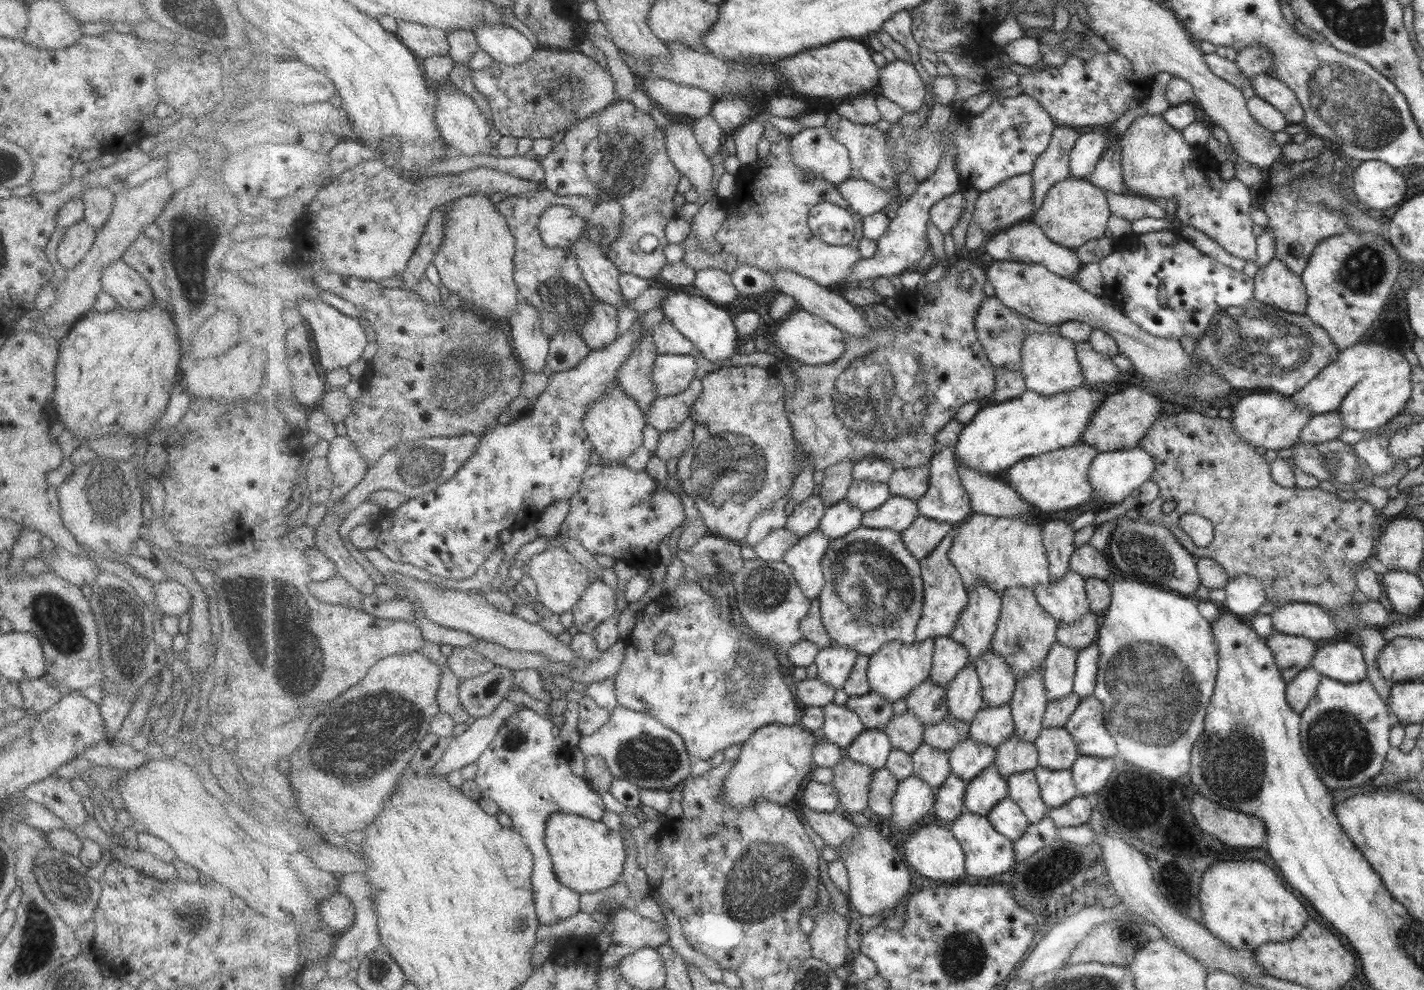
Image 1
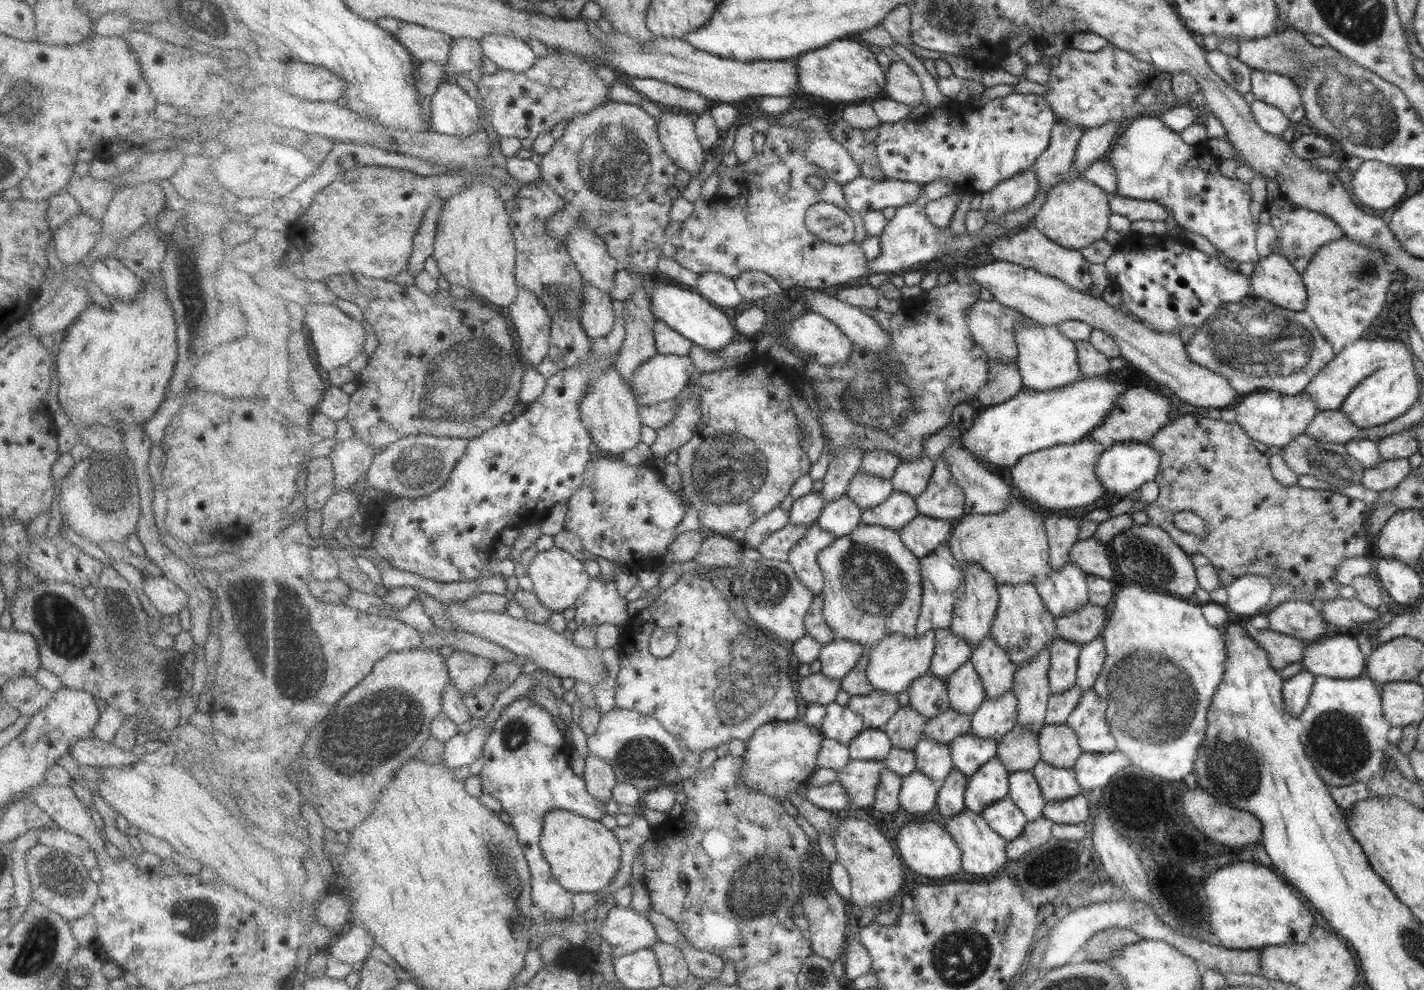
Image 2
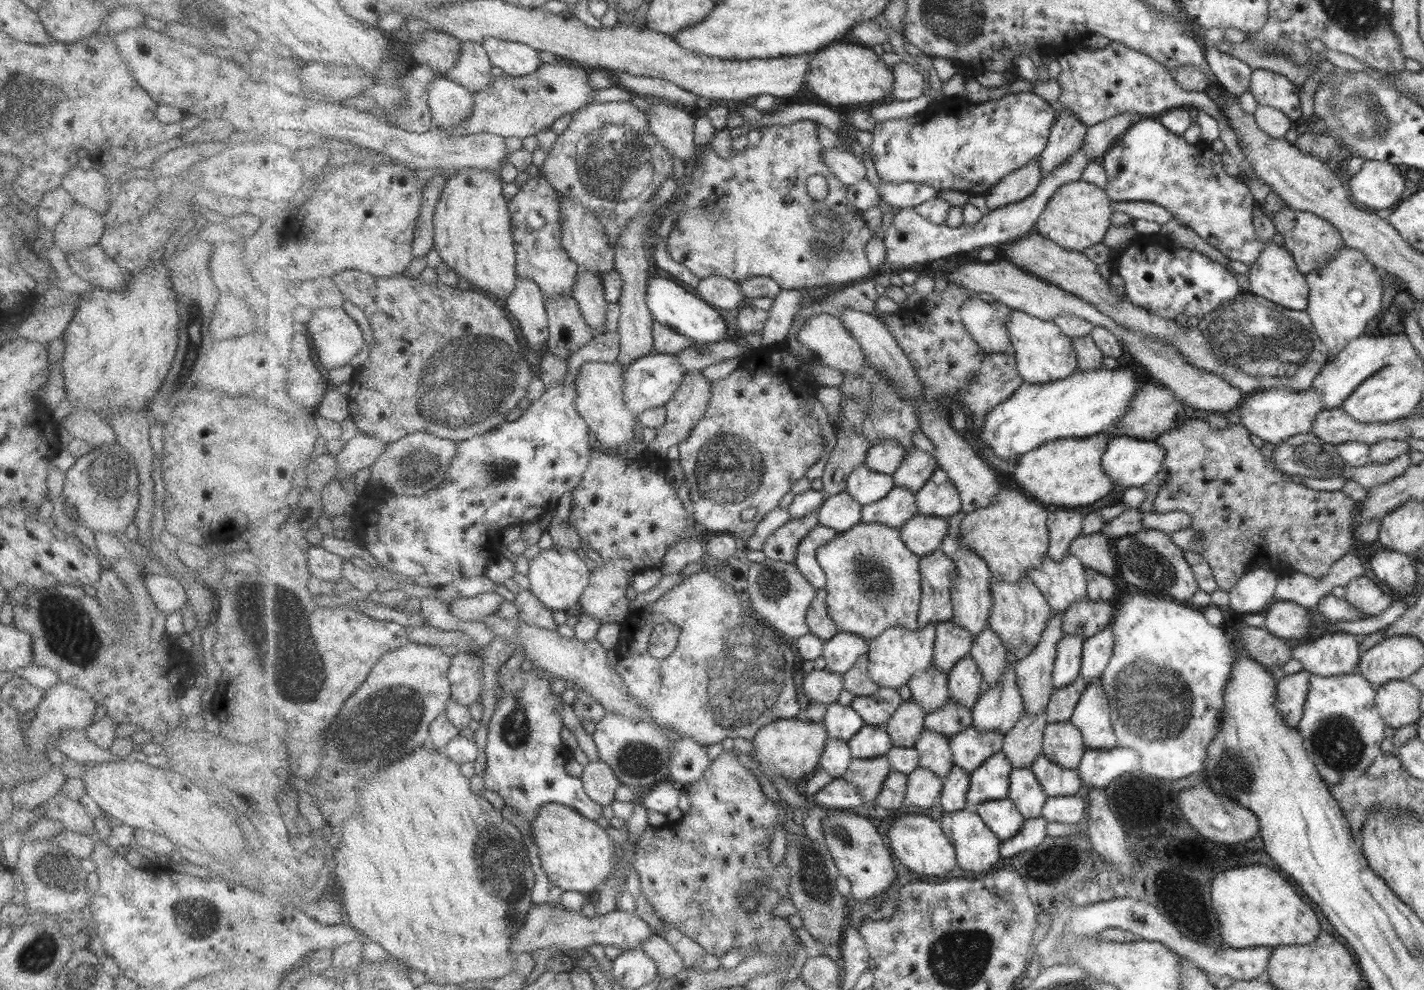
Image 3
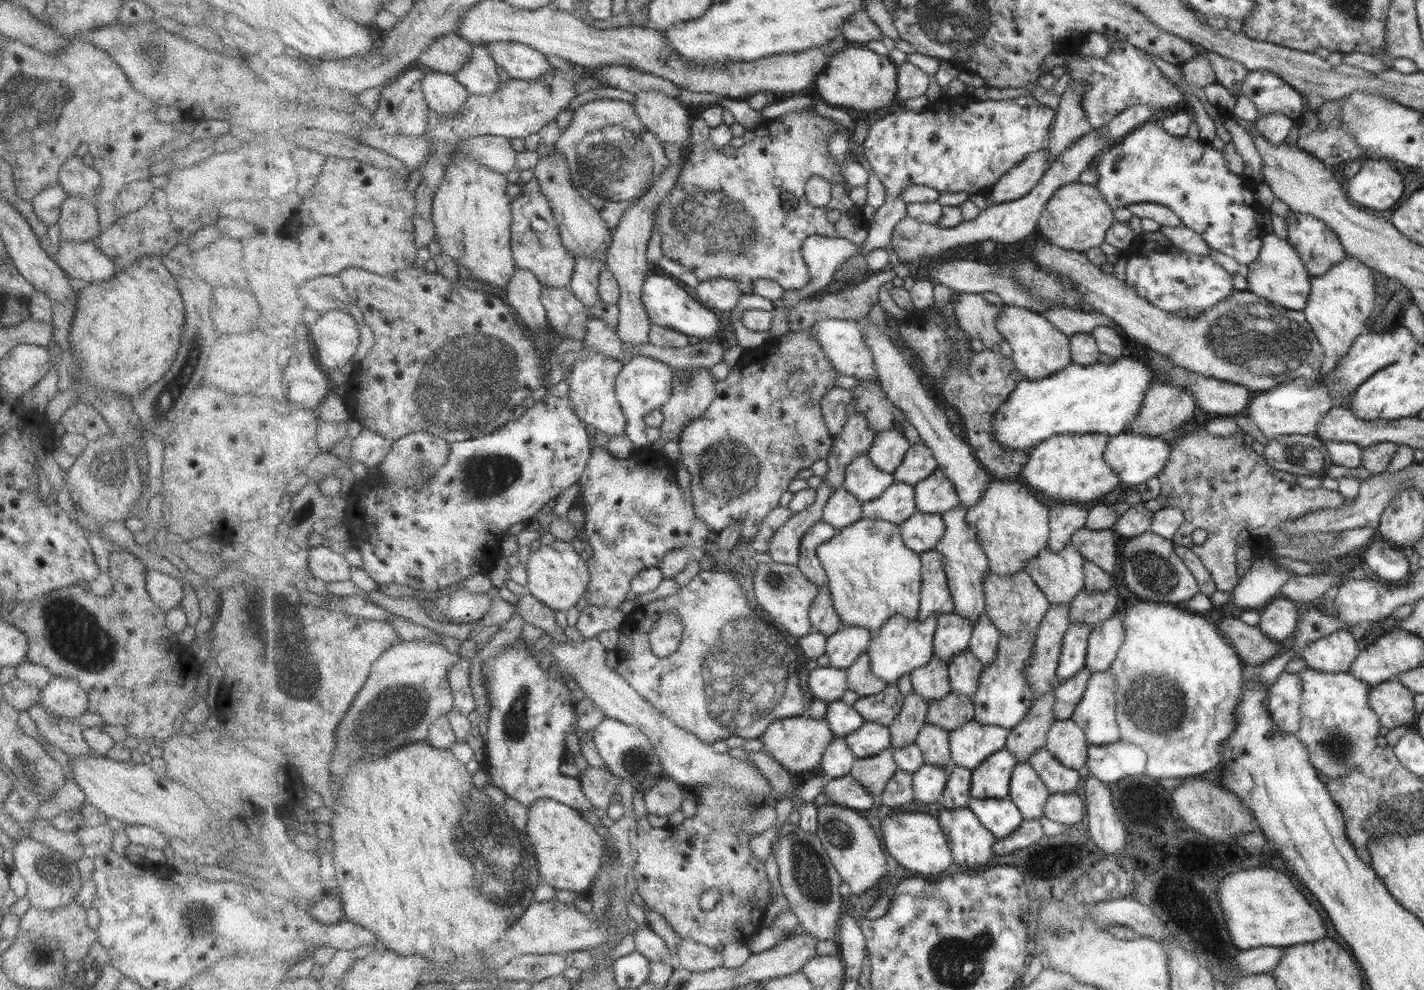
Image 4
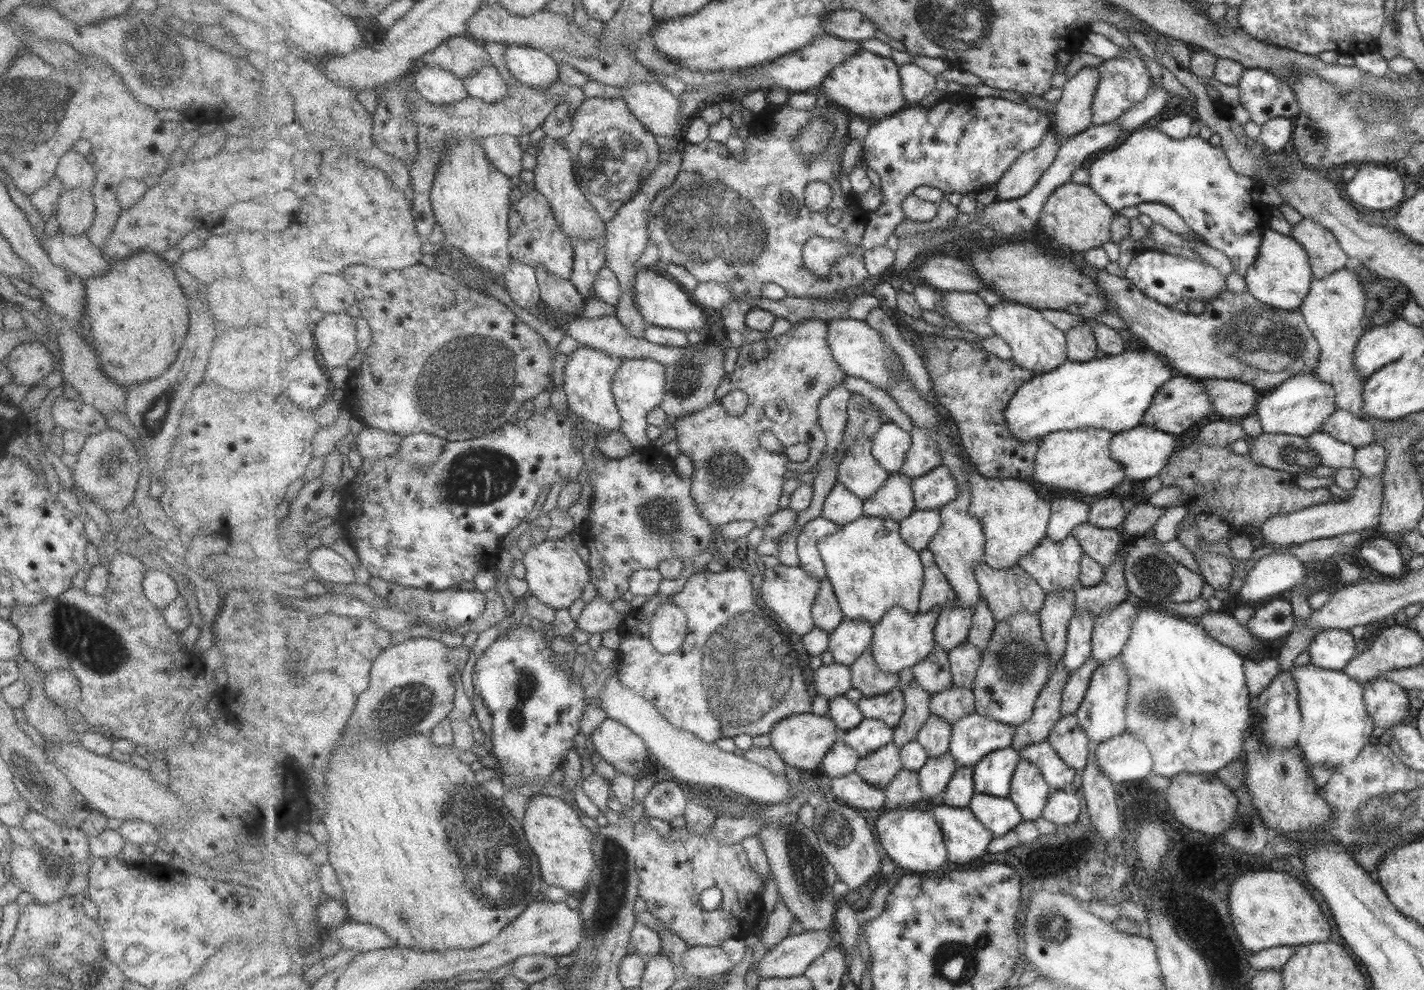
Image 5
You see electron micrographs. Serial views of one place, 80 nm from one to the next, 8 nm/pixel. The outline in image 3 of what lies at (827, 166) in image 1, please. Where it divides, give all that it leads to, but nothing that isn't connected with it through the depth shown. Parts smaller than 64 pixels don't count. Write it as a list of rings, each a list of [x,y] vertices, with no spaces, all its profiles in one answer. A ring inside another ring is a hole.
[[[839,145],[836,149],[826,148],[824,159],[847,186],[859,184],[867,178],[867,168],[863,161],[843,145]]]

